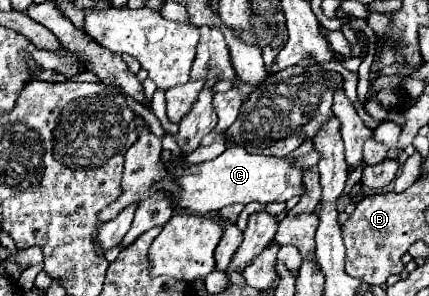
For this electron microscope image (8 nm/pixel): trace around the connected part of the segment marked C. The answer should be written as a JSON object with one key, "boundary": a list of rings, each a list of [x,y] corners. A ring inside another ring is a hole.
{"boundary":[[[165,133],[161,139],[162,148],[171,151],[169,171],[181,185],[183,193],[181,197],[175,197],[175,205],[181,209],[189,209],[195,213],[211,213],[219,211],[221,207],[231,205],[231,203],[251,203],[259,201],[263,205],[273,203],[273,201],[287,201],[291,197],[303,197],[307,187],[303,181],[305,169],[295,165],[293,157],[269,157],[269,155],[253,155],[247,153],[245,147],[235,145],[225,149],[219,157],[194,165],[183,165],[183,159],[174,168],[173,161],[181,155],[181,149],[176,139]]]}

